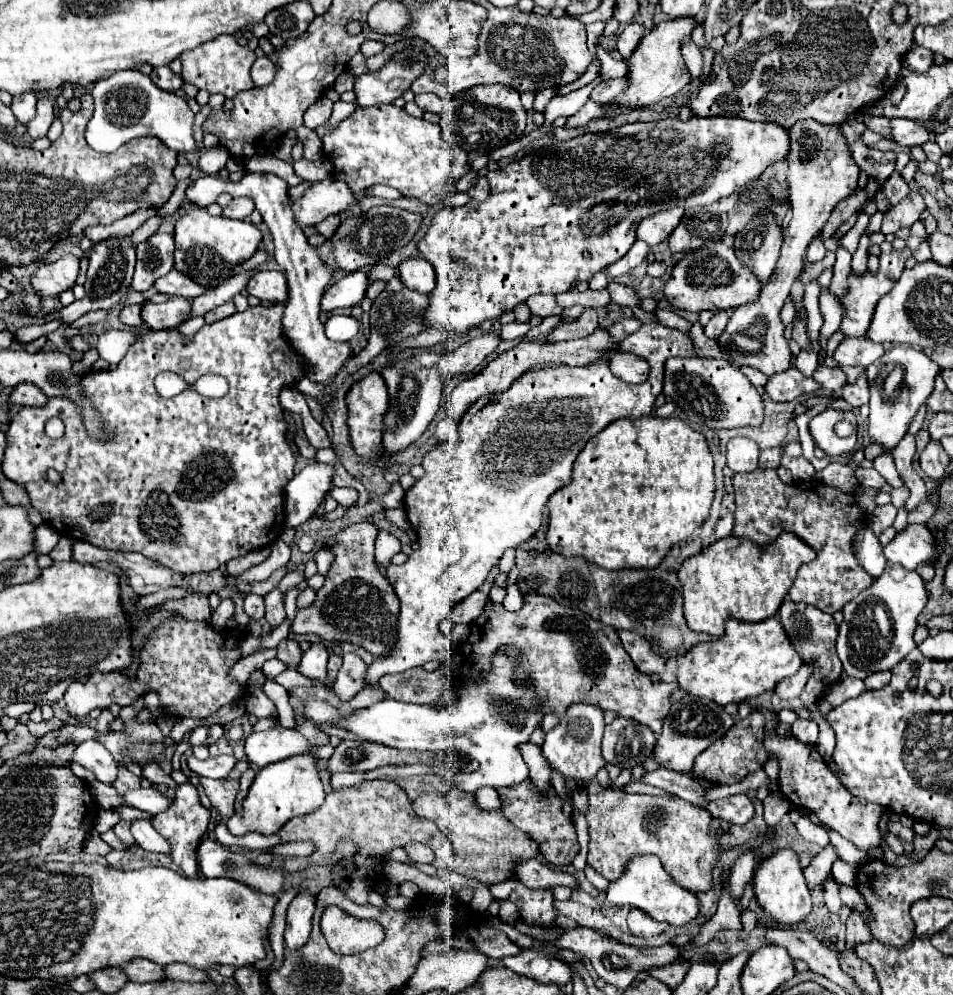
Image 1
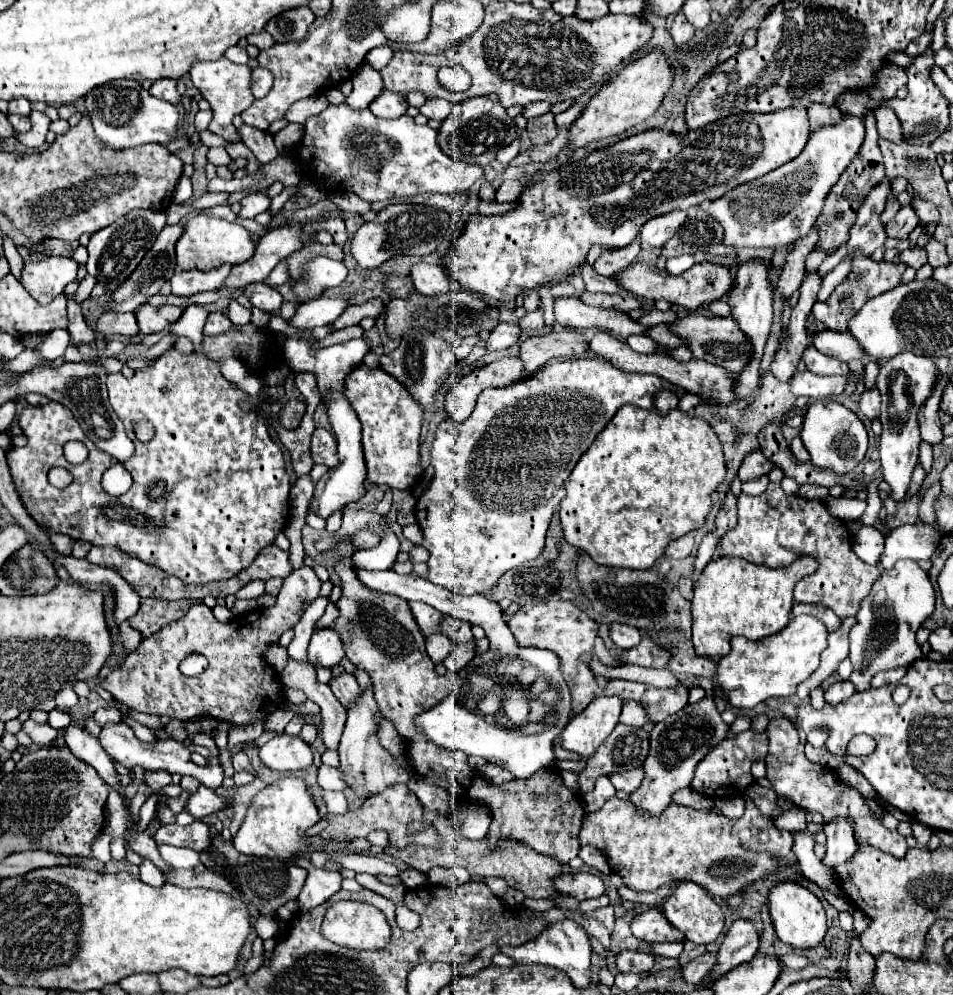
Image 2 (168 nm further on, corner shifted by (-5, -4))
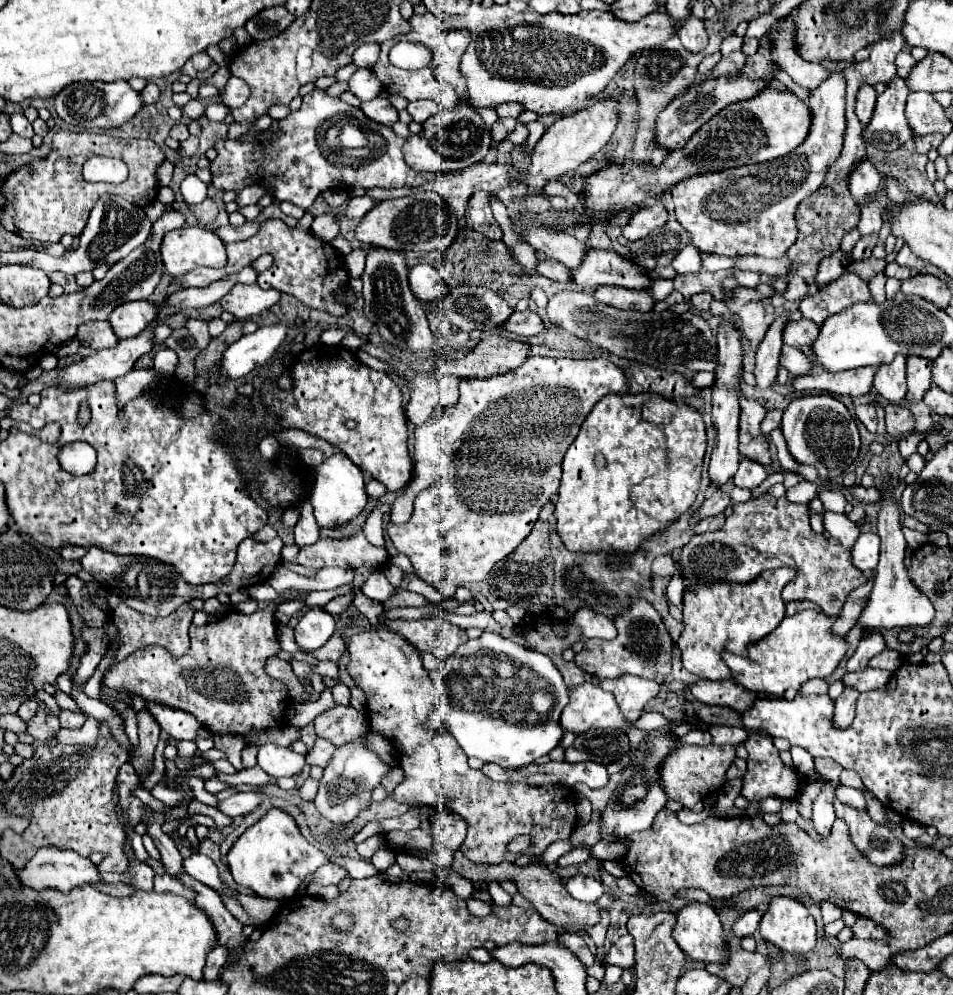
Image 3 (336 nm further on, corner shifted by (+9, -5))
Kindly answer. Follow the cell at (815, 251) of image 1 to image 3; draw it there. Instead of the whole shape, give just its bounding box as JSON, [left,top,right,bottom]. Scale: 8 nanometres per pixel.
[755,311,789,389]

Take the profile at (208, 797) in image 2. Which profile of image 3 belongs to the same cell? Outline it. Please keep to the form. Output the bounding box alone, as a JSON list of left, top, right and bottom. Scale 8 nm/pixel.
[215,791,259,817]

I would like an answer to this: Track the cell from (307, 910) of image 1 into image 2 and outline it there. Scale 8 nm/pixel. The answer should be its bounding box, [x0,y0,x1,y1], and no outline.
[292,856,343,910]

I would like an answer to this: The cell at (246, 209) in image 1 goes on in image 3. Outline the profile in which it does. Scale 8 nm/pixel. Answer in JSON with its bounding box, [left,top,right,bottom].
[235,185,265,209]

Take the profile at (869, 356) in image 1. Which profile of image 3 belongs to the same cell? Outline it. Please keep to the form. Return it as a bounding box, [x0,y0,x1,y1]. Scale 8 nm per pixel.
[785,319,819,347]

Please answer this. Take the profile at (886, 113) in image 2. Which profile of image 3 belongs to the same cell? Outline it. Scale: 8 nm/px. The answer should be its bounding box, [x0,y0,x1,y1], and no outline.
[855,87,877,127]

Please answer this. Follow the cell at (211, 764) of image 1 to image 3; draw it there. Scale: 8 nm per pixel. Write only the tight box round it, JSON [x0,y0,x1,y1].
[57,717,101,747]

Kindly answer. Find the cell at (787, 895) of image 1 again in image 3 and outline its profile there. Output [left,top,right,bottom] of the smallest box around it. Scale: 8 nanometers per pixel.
[759,897,817,955]

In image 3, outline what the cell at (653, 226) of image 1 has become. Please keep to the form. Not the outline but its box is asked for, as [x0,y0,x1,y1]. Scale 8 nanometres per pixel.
[623,203,667,241]

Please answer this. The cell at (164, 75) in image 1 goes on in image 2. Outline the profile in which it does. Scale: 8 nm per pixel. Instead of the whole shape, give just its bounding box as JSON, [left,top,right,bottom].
[149,78,181,104]

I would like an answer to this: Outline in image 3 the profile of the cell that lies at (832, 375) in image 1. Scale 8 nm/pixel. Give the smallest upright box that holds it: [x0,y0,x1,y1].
[781,345,813,375]

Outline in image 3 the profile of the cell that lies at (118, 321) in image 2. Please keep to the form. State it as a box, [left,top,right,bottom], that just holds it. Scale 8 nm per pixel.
[77,321,119,349]

